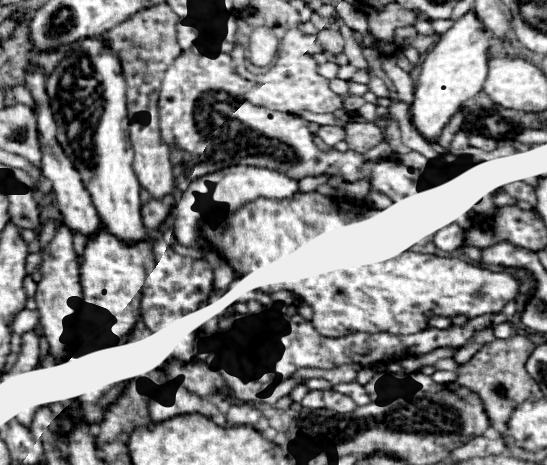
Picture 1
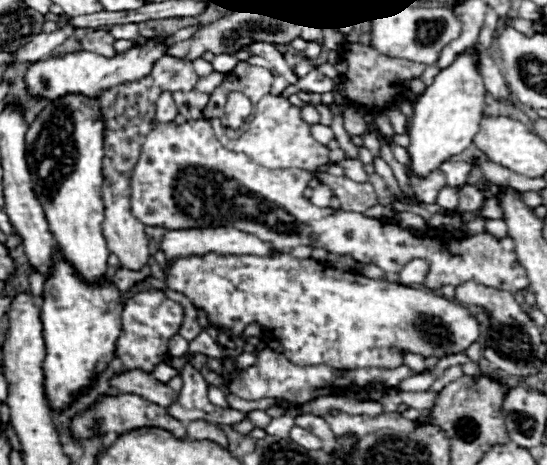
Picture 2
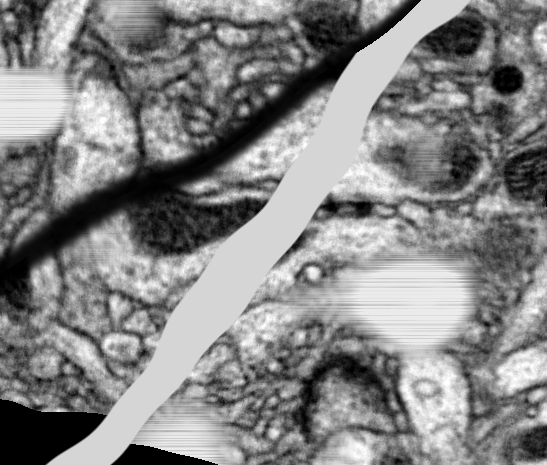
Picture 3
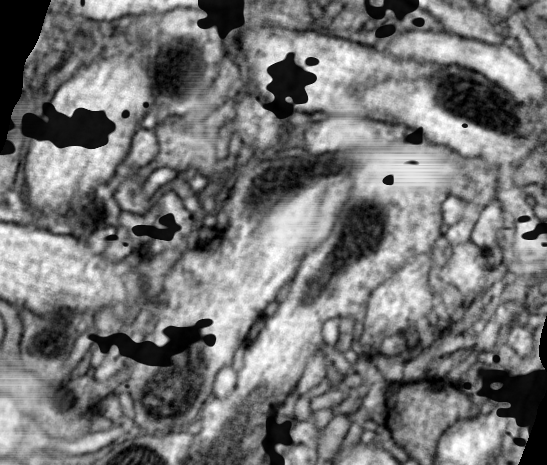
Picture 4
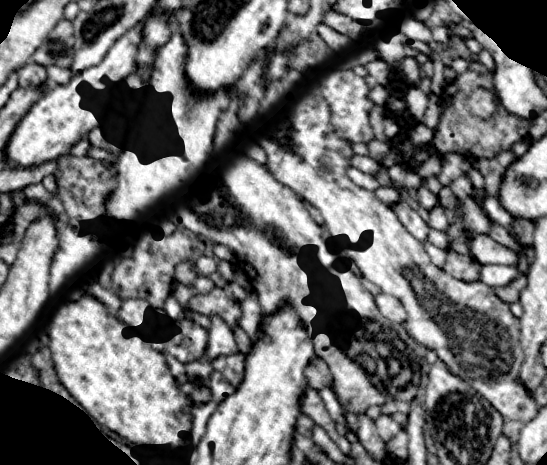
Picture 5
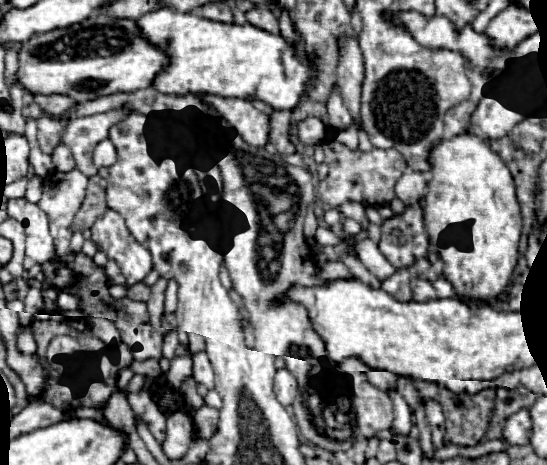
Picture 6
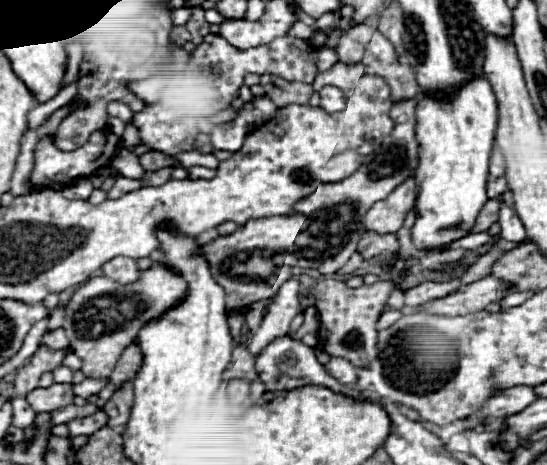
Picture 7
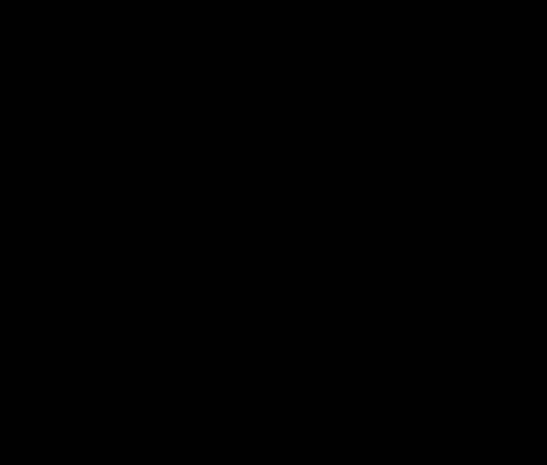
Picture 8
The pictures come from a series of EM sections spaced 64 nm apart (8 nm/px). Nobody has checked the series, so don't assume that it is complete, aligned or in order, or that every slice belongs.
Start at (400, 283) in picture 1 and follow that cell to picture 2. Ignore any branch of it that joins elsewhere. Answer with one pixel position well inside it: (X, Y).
(325, 318)

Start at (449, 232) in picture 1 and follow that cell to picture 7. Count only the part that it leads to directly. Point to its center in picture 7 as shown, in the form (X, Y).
(124, 270)

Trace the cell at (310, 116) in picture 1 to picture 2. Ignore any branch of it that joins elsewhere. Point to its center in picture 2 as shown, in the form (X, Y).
(356, 197)

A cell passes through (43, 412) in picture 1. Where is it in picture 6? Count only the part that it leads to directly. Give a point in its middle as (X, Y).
(449, 3)

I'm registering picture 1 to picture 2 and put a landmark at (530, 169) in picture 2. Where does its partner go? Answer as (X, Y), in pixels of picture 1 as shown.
(542, 108)

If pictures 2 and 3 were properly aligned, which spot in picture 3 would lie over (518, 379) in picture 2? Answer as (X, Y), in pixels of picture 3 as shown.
(546, 137)

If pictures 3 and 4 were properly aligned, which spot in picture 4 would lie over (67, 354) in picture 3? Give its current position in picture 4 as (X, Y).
(521, 183)

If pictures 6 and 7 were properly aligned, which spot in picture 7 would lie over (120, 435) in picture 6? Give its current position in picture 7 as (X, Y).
(58, 107)

